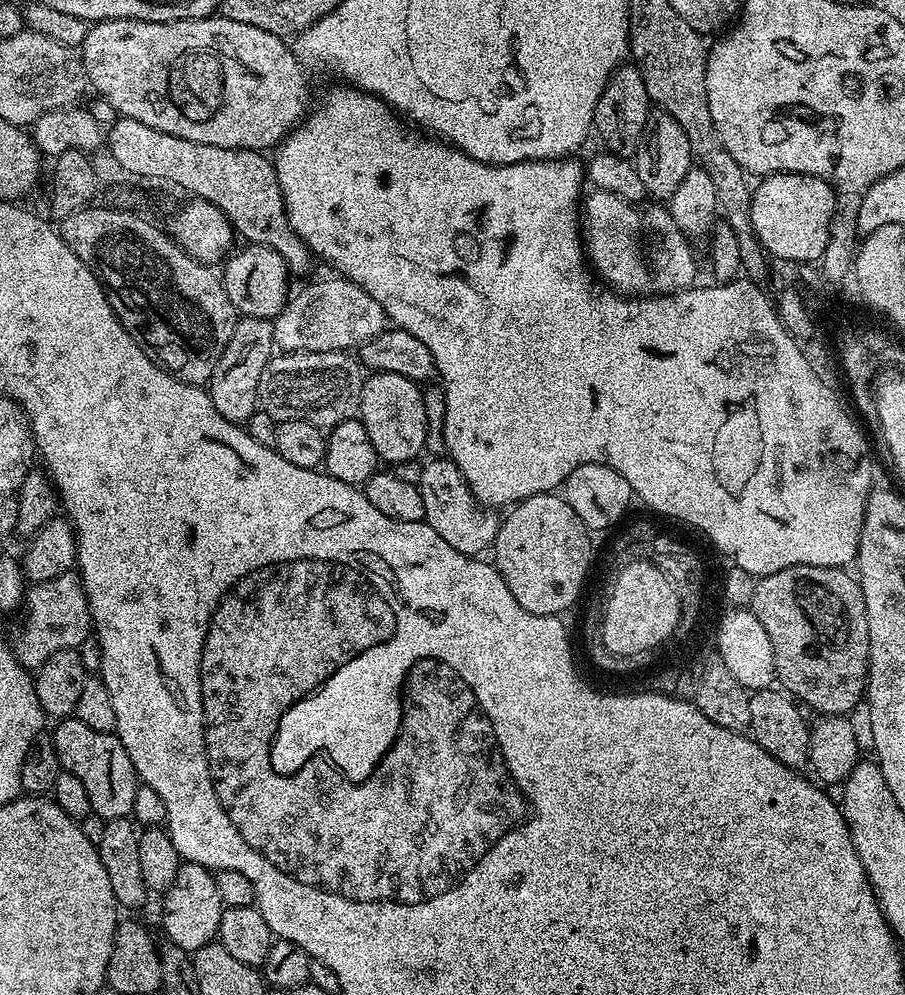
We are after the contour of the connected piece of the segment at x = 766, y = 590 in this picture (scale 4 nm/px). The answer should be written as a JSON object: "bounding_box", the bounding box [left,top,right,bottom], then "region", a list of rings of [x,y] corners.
{"bounding_box":[750,564,868,716],"region":[[[805,564],[778,570],[757,579],[750,607],[770,637],[776,680],[788,696],[799,701],[805,709],[813,708],[820,716],[851,713],[851,708],[859,700],[861,703],[865,699],[868,682],[868,619],[860,581],[853,573],[851,576],[844,568]]]}

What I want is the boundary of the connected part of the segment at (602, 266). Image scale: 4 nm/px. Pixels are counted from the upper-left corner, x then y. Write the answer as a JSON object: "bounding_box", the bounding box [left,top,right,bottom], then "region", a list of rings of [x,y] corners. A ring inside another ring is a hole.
{"bounding_box":[582,192,697,297],"region":[[[613,192],[589,193],[582,200],[582,243],[589,265],[605,285],[637,297],[666,296],[697,283],[696,256],[688,245],[689,237],[674,222],[667,207],[656,202],[641,206]]]}

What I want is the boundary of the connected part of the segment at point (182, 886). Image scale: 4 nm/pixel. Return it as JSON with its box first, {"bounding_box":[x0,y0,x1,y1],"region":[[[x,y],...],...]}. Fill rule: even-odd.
{"bounding_box":[162,863,225,954],"region":[[[181,863],[174,882],[163,893],[162,900],[167,943],[182,946],[182,950],[191,954],[217,939],[225,904],[220,901],[215,875],[209,869],[201,864]]]}

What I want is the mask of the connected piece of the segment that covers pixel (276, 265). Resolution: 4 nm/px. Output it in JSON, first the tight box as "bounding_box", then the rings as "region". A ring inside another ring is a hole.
{"bounding_box":[222,244,290,321],"region":[[[248,244],[241,252],[239,250],[233,251],[223,261],[223,268],[222,283],[224,289],[241,317],[271,321],[288,303],[290,273],[288,263],[282,258],[282,254],[278,254],[278,250],[265,244]]]}

